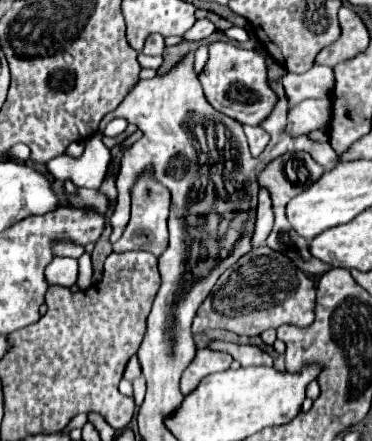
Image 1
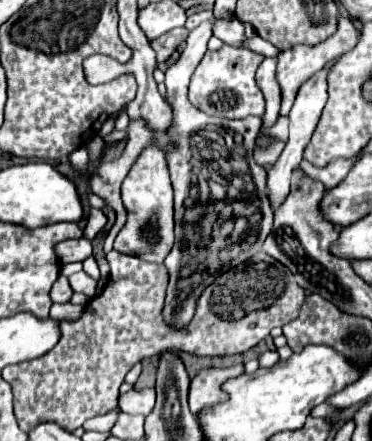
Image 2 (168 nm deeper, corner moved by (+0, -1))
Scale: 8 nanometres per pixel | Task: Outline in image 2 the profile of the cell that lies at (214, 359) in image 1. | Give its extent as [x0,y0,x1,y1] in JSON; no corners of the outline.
[190,364,244,418]

